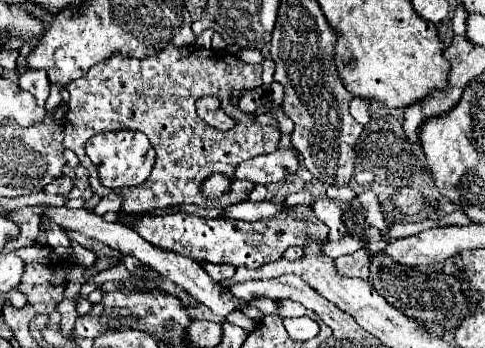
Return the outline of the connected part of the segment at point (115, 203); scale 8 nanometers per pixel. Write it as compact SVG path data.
M109 193L107 197L103 197L101 201L99 201L99 205L95 207L95 213L97 215L103 215L105 211L121 211L121 205L123 205L123 199L117 195L117 193Z

